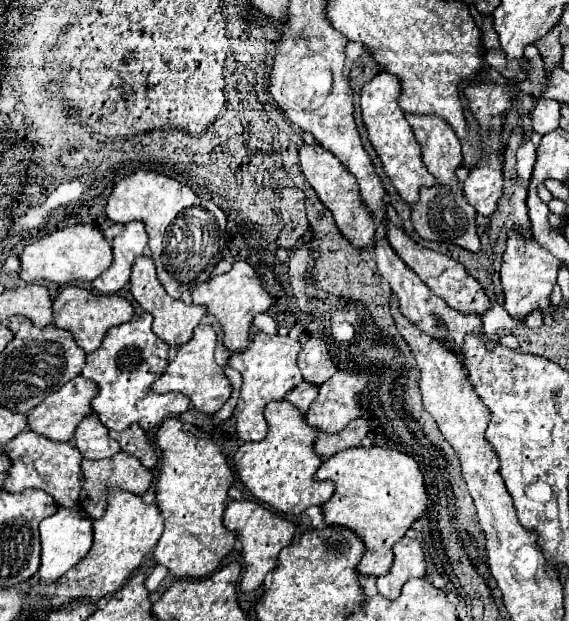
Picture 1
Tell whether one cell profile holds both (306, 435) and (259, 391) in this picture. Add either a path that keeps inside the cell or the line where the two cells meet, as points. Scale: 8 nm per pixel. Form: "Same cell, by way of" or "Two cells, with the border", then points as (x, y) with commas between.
Two cells, with the border (243, 441), (260, 441), (268, 435), (269, 426), (268, 421), (265, 417), (266, 406), (270, 402), (284, 399)

